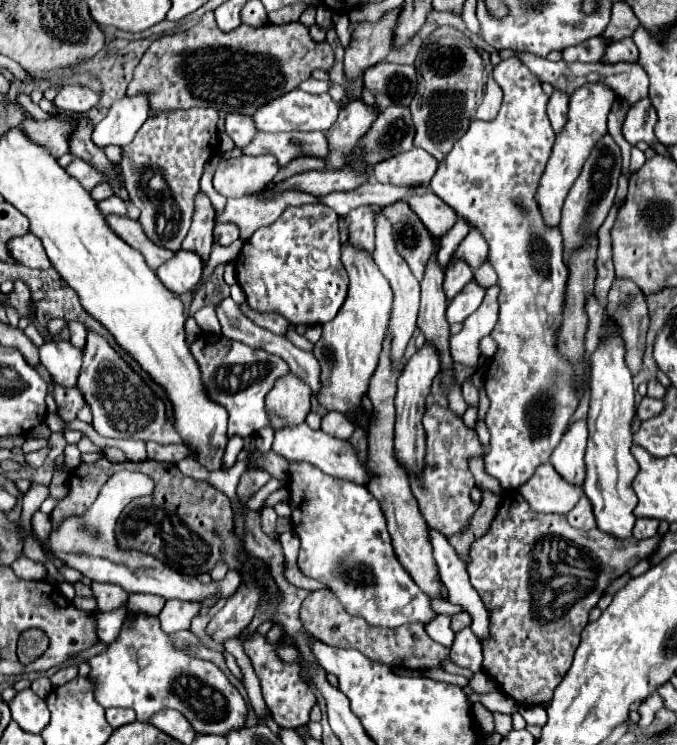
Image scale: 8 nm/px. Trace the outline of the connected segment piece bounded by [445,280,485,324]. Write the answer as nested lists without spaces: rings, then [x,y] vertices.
[[[469,282],[455,298],[449,300],[447,304],[447,312],[445,318],[449,324],[461,324],[473,310],[479,308],[481,300],[485,296],[485,290],[481,286],[477,286],[477,282]]]

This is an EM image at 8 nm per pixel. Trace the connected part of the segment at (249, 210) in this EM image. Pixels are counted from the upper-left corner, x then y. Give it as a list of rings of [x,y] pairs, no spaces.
[[[287,190],[285,194],[277,192],[273,198],[247,196],[247,198],[239,198],[239,200],[227,200],[223,214],[217,214],[217,222],[237,224],[241,230],[241,238],[247,240],[261,226],[271,224],[287,206],[301,206],[305,202],[311,204],[317,200],[311,200],[311,194],[305,194],[301,190],[297,190],[297,192]]]

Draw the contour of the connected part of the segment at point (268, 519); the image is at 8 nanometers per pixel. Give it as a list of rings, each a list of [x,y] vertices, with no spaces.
[[[265,506],[265,508],[261,510],[261,528],[263,528],[263,532],[265,532],[271,540],[277,540],[277,538],[279,538],[277,530],[275,530],[275,520],[277,520],[275,510],[269,508],[269,506]]]

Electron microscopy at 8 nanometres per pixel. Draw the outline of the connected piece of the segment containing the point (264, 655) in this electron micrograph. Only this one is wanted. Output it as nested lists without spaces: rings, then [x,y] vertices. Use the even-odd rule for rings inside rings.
[[[253,634],[247,642],[245,642],[245,654],[251,658],[253,670],[261,682],[261,690],[263,690],[263,698],[267,702],[267,708],[271,712],[271,718],[281,726],[281,728],[301,728],[309,722],[309,712],[315,704],[315,694],[309,688],[307,682],[303,682],[301,678],[301,668],[287,666],[281,664],[281,660],[277,660],[277,654],[273,652],[275,644],[267,644],[267,640],[259,634]]]

